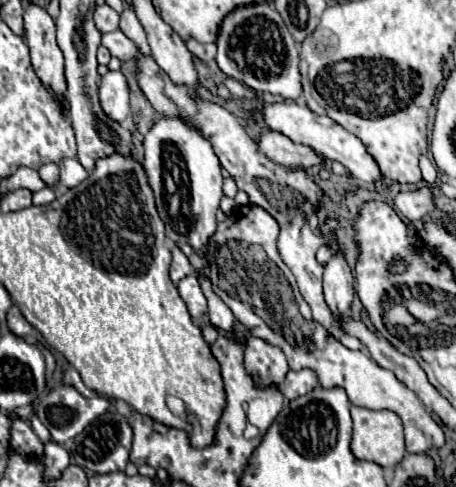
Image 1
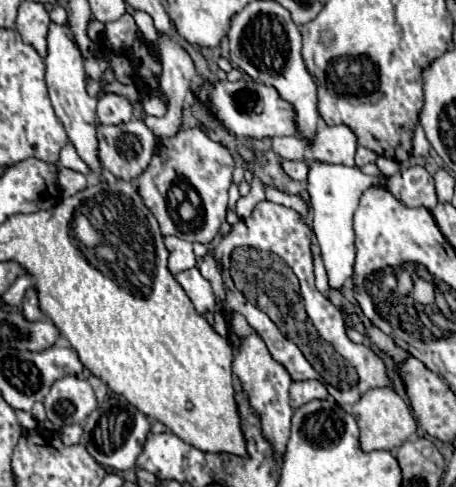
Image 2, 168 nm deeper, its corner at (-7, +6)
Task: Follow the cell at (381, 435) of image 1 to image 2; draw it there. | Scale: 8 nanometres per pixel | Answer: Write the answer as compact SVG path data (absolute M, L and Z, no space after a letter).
M373 388L371 392L363 394L361 400L353 406L351 412L359 424L361 432L361 450L373 452L373 450L395 450L403 446L415 432L417 422L407 406L407 402L391 388Z

